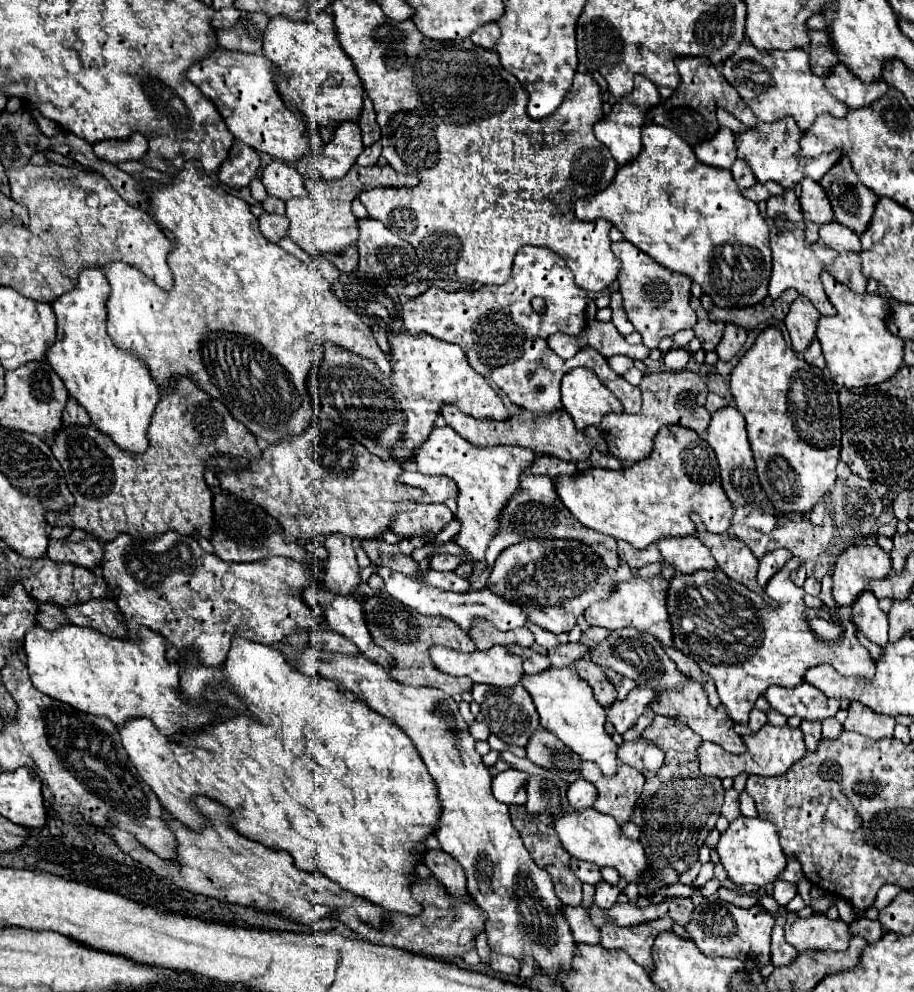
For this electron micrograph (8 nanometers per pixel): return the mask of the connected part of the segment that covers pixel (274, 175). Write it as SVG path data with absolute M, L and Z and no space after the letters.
M276 159L268 167L264 167L262 183L264 183L268 195L276 197L280 201L288 201L292 197L304 197L304 193L306 193L302 175L294 167L286 165L282 161L276 161Z

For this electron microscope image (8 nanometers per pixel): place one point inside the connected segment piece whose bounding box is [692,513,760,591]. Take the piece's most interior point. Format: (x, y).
(733, 557)

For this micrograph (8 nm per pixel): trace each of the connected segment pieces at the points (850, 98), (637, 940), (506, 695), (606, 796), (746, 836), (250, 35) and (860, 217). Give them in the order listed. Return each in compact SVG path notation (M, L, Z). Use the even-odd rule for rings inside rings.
M836 65L836 69L832 69L832 75L824 77L824 83L830 95L846 103L850 109L868 107L888 91L888 85L884 81L880 81L880 85L864 85L864 81L856 81L856 77L852 77L852 73L844 69L844 65Z
M650 921L648 925L638 925L632 929L616 929L616 925L606 925L602 929L600 945L604 949L622 949L646 971L652 971L652 943L662 931L672 931L670 921Z
M474 685L472 697L480 705L480 713L490 725L492 735L500 737L506 745L526 747L534 731L540 727L540 717L536 713L536 707L532 705L532 697L528 697L528 691L522 685L514 685L512 689L492 689L488 685Z
M582 763L580 775L592 785L596 785L598 789L598 799L592 805L598 813L612 815L618 825L624 825L630 821L636 801L644 787L642 773L636 773L636 769L628 769L626 765L620 765L616 775L604 777L598 765Z
M738 817L730 823L726 833L722 833L718 843L718 855L720 863L724 865L728 879L740 889L740 887L766 887L768 883L774 883L778 875L786 867L786 857L778 841L776 827L770 821L764 821L762 817Z
M242 13L236 27L230 31L218 31L218 45L242 53L258 53L262 49L262 35L268 25L264 13Z
M842 157L822 177L820 185L834 207L834 219L852 229L856 235L862 235L874 215L878 197L860 185L848 157Z

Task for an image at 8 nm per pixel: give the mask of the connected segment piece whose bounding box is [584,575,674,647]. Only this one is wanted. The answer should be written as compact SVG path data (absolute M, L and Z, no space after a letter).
M636 575L628 583L618 583L616 593L612 593L610 601L602 601L600 605L590 605L584 619L590 625L606 627L610 631L634 627L640 633L648 633L656 637L664 647L674 647L672 623L666 611L666 591L668 591L668 581L664 577L658 575L652 581L644 581L640 575Z

